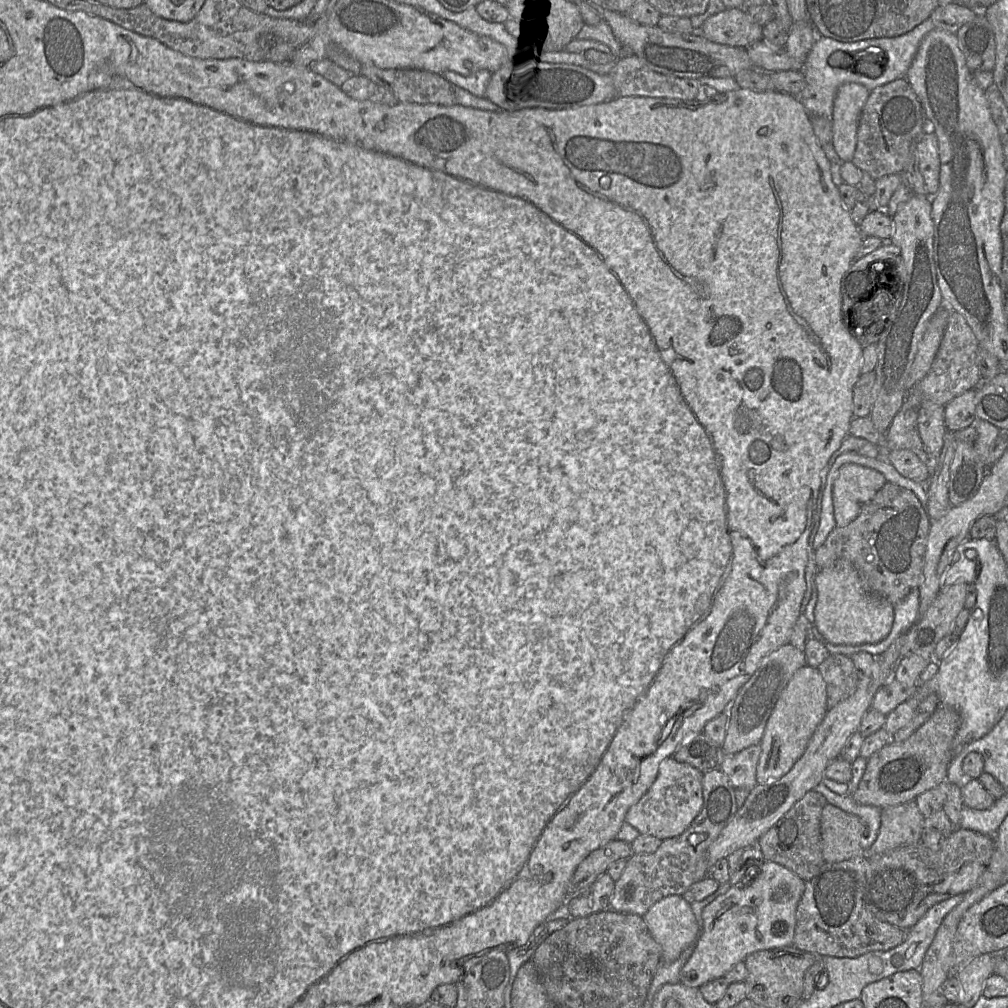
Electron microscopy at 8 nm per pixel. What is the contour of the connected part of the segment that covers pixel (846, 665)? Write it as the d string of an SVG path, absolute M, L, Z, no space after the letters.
M830 653L817 669L826 683L828 710L856 691L859 678L850 657Z

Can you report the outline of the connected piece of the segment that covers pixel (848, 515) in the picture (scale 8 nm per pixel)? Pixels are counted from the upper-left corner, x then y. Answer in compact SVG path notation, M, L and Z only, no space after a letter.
M852 462L843 464L833 483L833 508L836 526L844 527L852 522L862 508L876 495L885 485L886 479L875 469Z

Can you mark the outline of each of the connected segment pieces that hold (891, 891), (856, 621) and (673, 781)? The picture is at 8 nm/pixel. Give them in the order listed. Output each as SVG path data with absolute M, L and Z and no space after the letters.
M956 828L937 850L917 843L869 856L864 904L879 920L908 930L935 904L965 894L986 870L995 849L995 838Z
M839 560L818 570L815 584L815 623L826 640L833 644L877 643L889 635L894 621L893 605L884 597L870 592L849 562Z
M674 757L664 759L649 790L627 812L625 822L640 834L651 835L660 840L682 834L699 814L703 806L702 779L704 773L694 766L677 761Z

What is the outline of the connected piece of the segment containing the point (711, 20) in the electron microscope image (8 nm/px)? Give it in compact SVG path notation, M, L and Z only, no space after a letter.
M725 8L708 17L696 31L709 41L733 47L749 47L762 40L763 26L753 22L743 8Z

